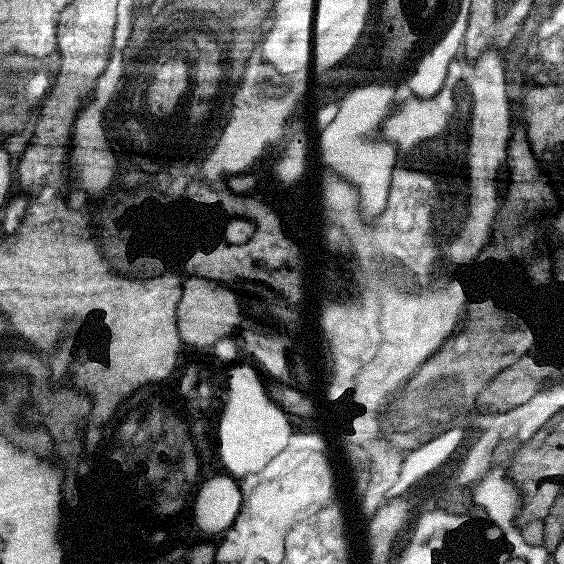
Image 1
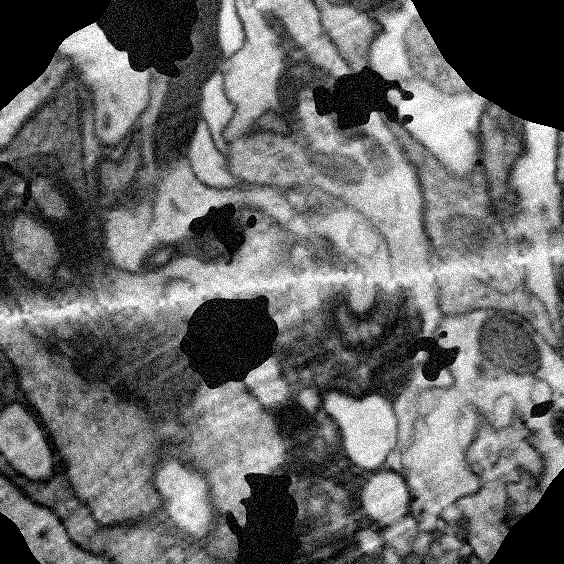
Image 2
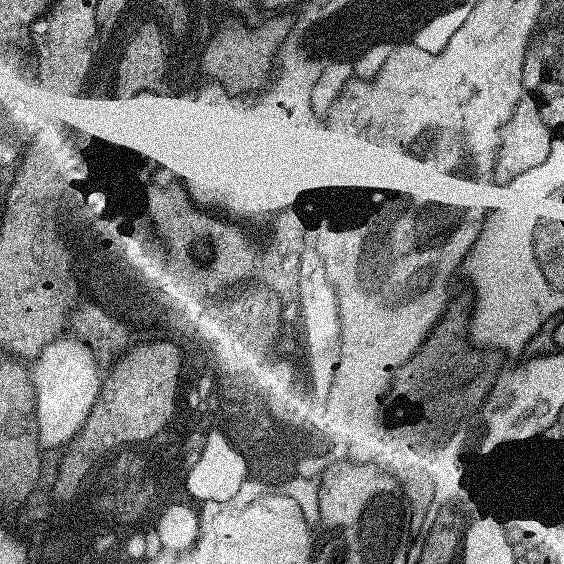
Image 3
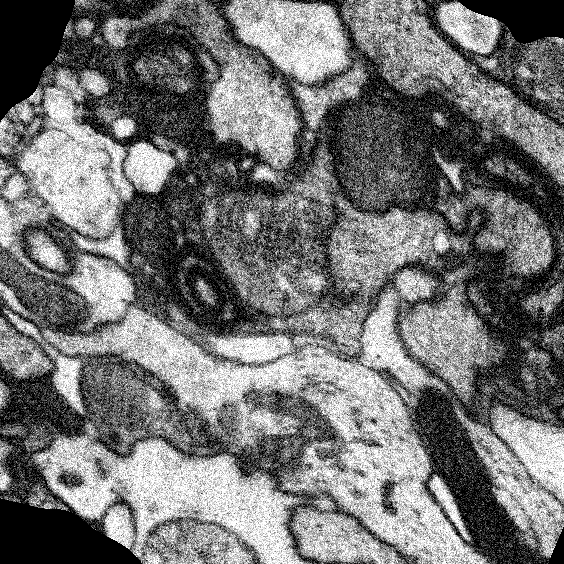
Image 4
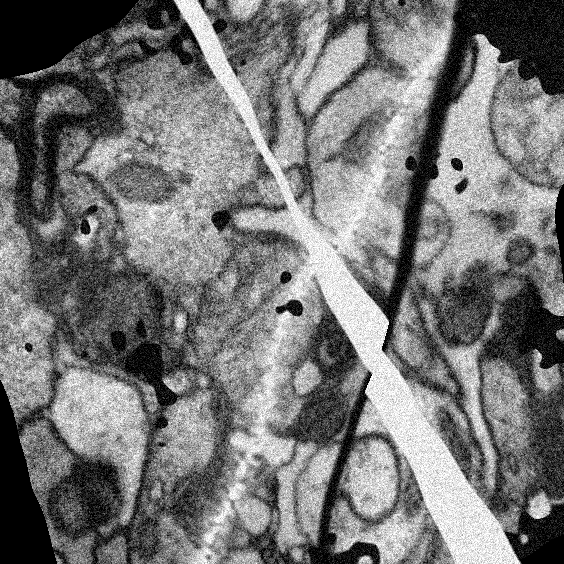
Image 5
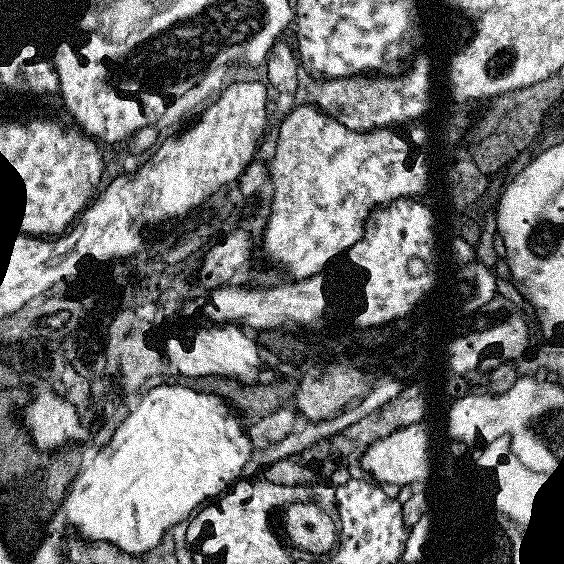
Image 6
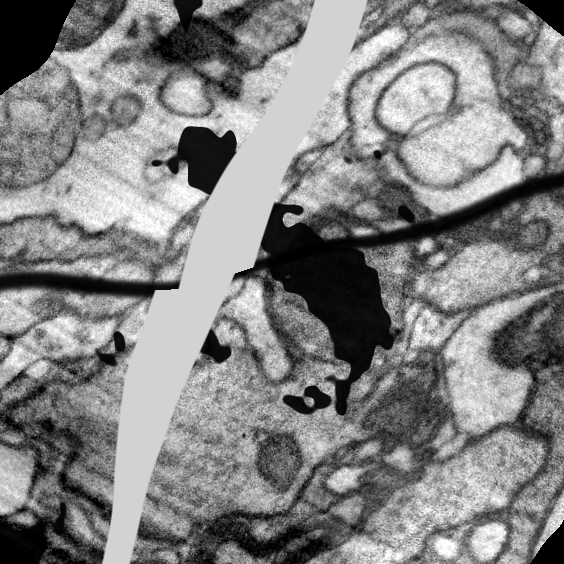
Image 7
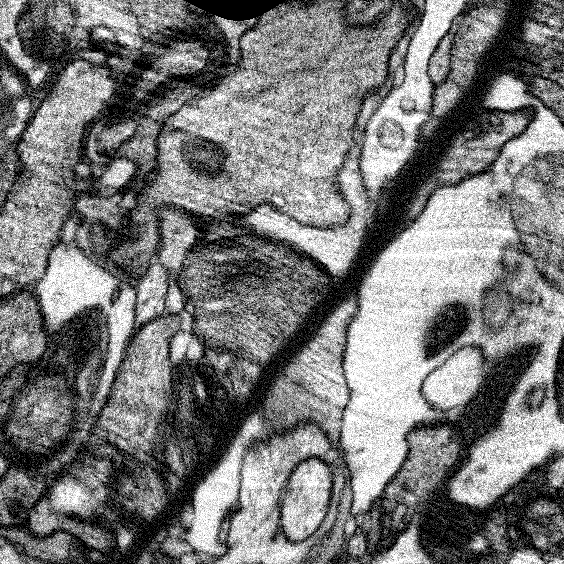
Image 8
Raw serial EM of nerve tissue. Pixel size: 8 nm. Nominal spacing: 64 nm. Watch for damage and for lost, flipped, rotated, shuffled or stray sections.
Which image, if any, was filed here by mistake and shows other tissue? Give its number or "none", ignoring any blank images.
6

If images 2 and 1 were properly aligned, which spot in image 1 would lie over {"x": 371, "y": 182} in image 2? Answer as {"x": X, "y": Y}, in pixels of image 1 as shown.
{"x": 404, "y": 304}

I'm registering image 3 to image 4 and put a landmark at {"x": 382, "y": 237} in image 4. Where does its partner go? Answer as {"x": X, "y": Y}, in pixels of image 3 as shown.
{"x": 182, "y": 238}

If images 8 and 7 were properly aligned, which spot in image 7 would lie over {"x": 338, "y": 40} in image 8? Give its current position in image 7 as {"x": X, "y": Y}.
{"x": 74, "y": 449}

